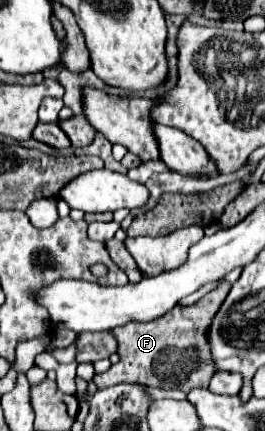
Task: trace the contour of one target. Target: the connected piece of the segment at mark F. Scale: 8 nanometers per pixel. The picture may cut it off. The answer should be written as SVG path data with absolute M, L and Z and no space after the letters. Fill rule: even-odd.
M221 281L211 293L201 297L197 303L189 307L173 307L165 315L147 321L147 323L127 323L125 327L113 329L119 341L119 363L111 365L109 371L95 375L93 381L99 389L113 387L119 383L145 383L149 387L161 389L181 389L189 393L195 387L207 387L209 379L215 375L217 367L213 367L213 355L209 351L209 323L213 315L219 311L225 295L229 293L231 283ZM177 349L177 351L169 351Z

